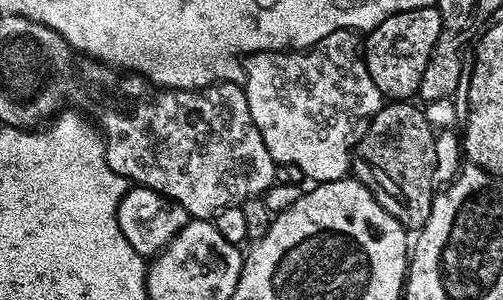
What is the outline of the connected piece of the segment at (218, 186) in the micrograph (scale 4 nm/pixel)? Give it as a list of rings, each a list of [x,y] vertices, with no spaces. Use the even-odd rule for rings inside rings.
[[[219,82],[203,89],[158,90],[162,96],[182,96],[182,164],[154,164],[154,184],[147,188],[184,206],[197,220],[212,220],[224,208],[263,195],[278,176],[278,165],[252,120],[245,89]]]

